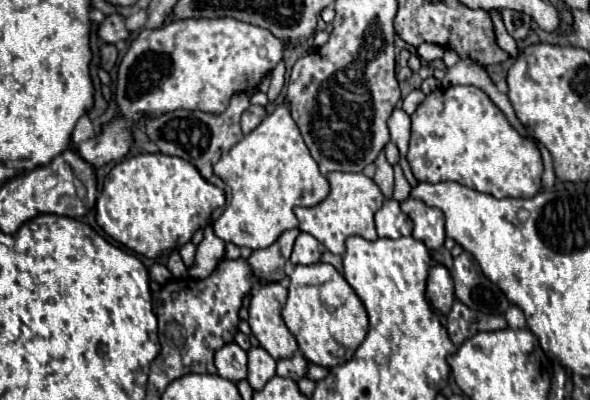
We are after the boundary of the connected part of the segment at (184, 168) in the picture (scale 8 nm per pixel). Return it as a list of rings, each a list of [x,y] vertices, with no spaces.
[[[141,153],[111,169],[97,199],[95,217],[97,225],[117,243],[153,259],[161,251],[189,243],[209,215],[223,205],[223,189],[203,179],[193,163],[165,153]]]

